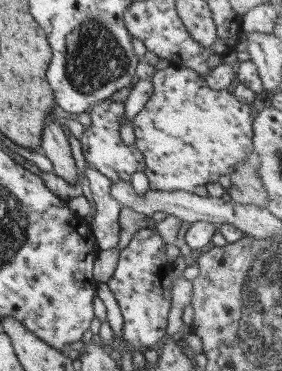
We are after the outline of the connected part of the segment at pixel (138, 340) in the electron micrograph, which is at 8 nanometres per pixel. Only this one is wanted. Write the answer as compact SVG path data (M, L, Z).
M141 228L136 231L127 247L120 251L119 261L113 275L107 281L107 285L120 307L123 316L123 341L125 348L133 348L139 353L147 348L157 347L157 342L161 341L167 333L167 315L171 309L171 288L172 277L174 274L173 263L167 261L164 249L165 242L156 229Z

